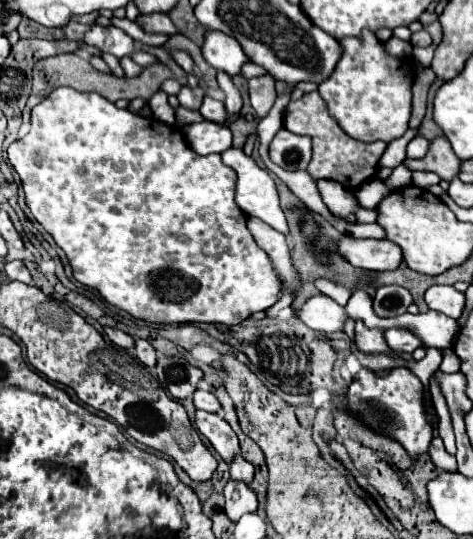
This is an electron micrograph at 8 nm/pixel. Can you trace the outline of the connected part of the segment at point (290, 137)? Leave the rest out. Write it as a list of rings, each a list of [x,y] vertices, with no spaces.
[[[285,127],[279,129],[279,133],[273,137],[269,145],[269,157],[273,163],[287,171],[299,171],[307,169],[311,161],[311,137],[295,135],[287,131]]]

